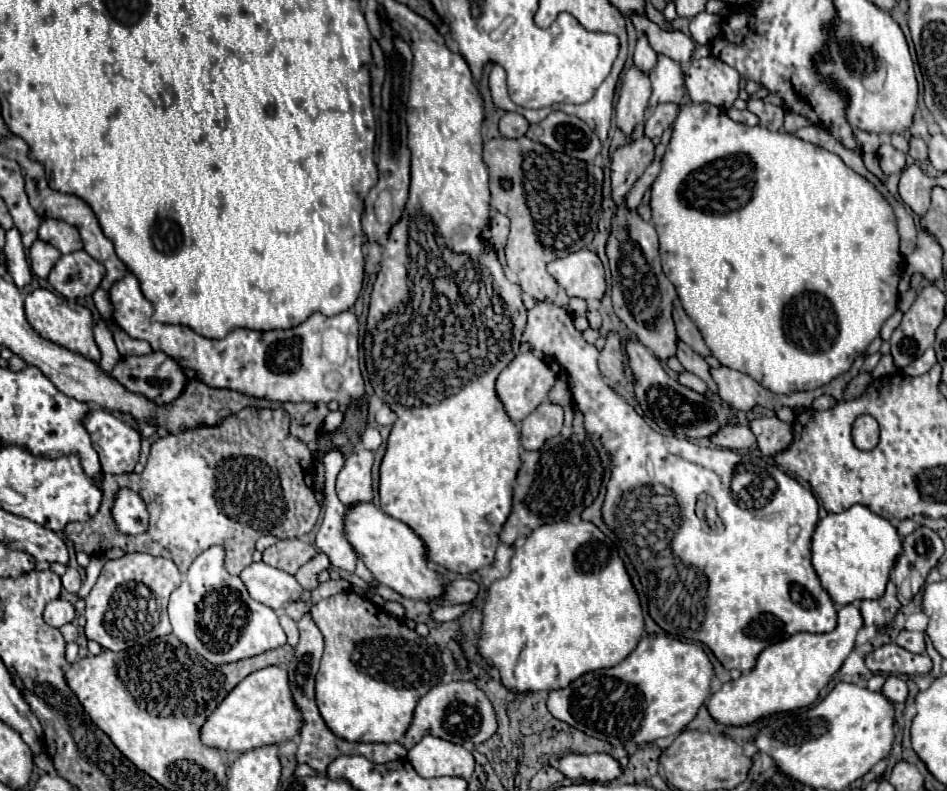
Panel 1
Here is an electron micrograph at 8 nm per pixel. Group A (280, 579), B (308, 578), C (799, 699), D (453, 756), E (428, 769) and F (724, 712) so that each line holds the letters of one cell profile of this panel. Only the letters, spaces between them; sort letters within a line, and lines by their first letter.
A
B
C F
D E

